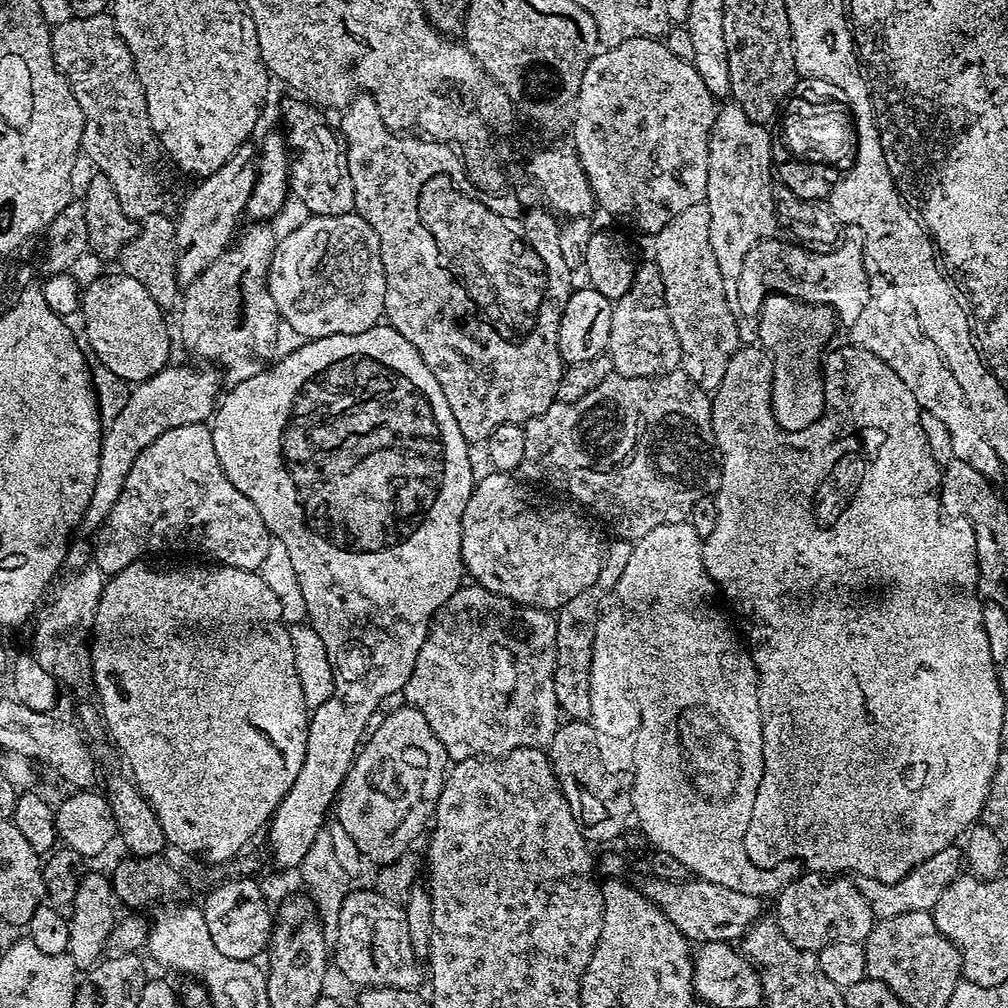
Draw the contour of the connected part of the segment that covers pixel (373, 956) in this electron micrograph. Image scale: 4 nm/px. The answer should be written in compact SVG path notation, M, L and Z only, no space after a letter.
M371 887L352 890L342 902L338 917L334 964L355 986L419 989L422 961L410 946L410 930L400 904L382 898Z

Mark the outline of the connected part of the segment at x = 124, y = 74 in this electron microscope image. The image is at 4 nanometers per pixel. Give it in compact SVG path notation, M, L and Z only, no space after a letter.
M108 14L90 18L73 16L55 25L52 57L56 69L67 78L74 98L78 98L78 106L82 106L83 155L88 155L99 175L110 178L122 211L134 222L165 215L172 204L166 153L150 126L144 87L136 73L134 58L118 34L116 21Z

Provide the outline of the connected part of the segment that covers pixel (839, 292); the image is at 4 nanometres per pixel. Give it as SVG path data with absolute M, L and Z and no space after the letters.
M780 239L764 240L756 244L746 256L741 277L736 281L732 294L739 315L755 319L767 296L777 293L808 304L827 305L834 310L839 323L850 328L866 308L871 296L872 280L868 276L863 245L857 239L845 239L831 250L815 250Z

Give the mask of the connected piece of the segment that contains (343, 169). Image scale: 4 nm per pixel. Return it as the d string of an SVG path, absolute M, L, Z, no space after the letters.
M292 98L292 101L284 108L284 120L288 123L286 143L289 149L295 152L294 159L291 161L288 170L288 186L291 195L296 196L306 206L311 215L341 216L355 209L354 182L350 182L350 166L346 162L346 154L344 153L341 137L333 125L333 129L328 125L328 120L323 115L327 116L317 105L309 104L303 98Z

